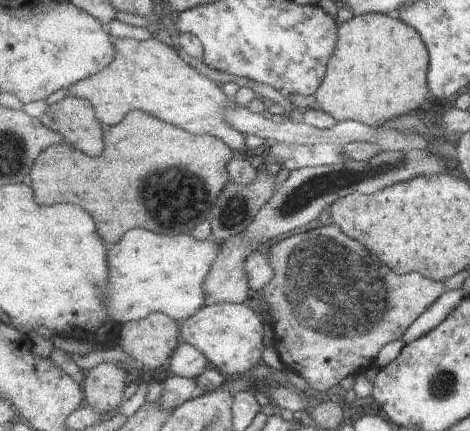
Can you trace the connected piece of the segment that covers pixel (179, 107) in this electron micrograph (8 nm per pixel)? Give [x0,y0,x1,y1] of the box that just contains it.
[66,35,250,156]

